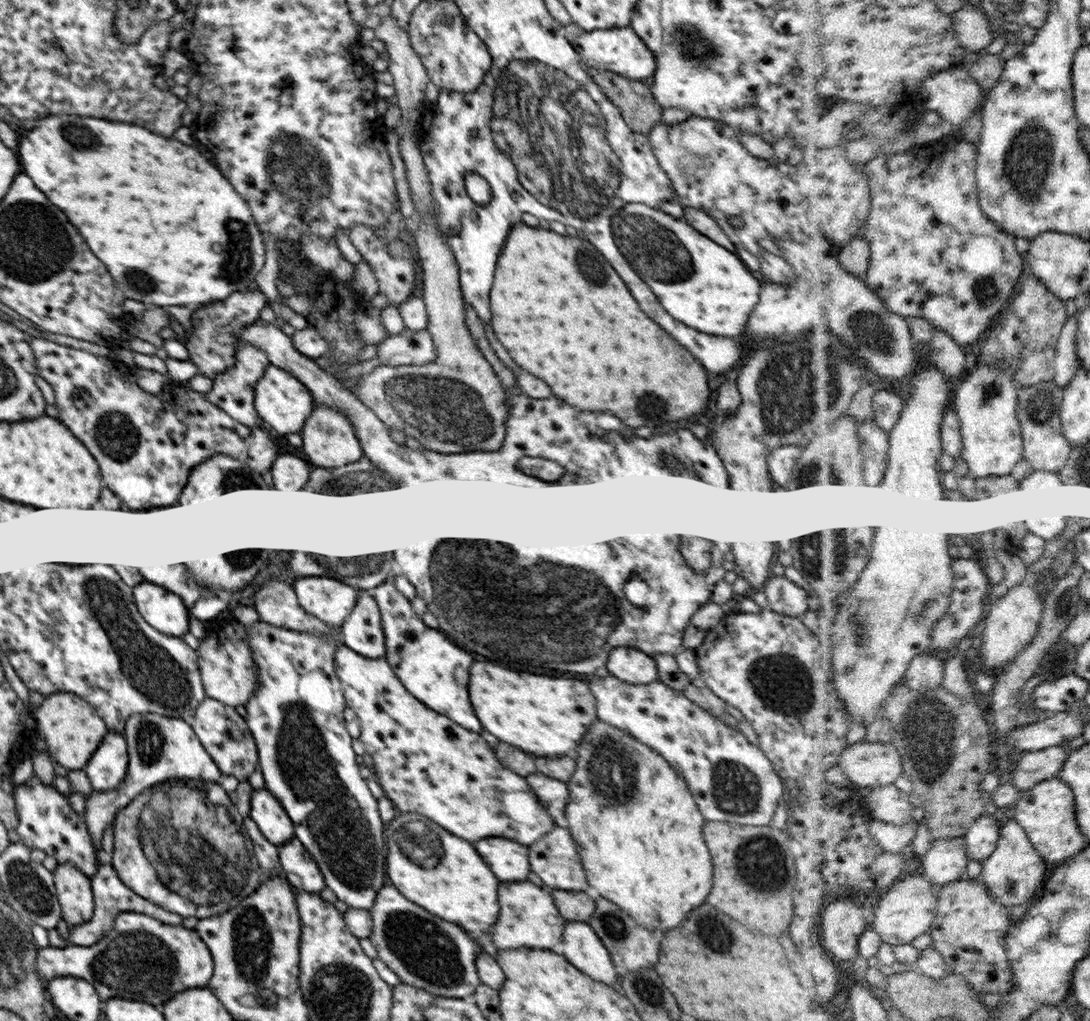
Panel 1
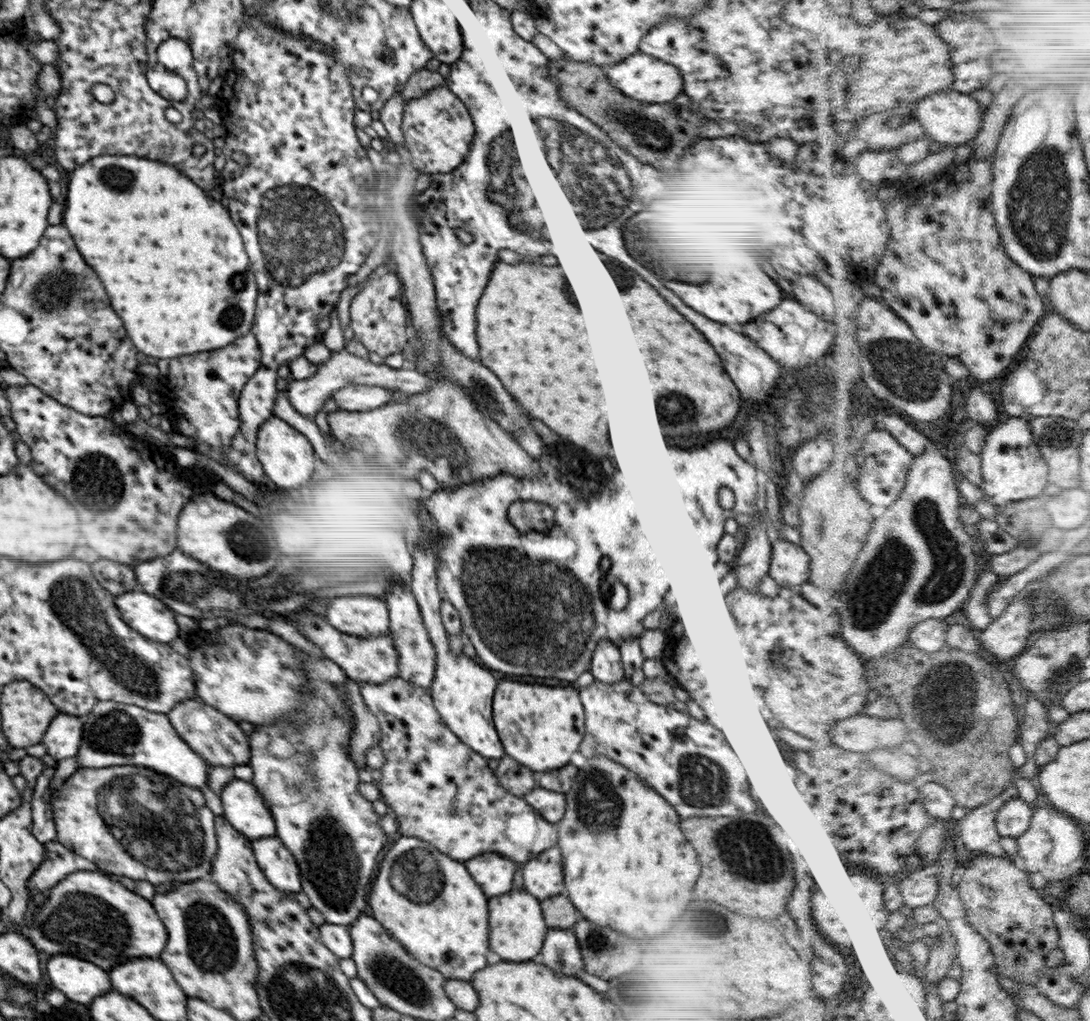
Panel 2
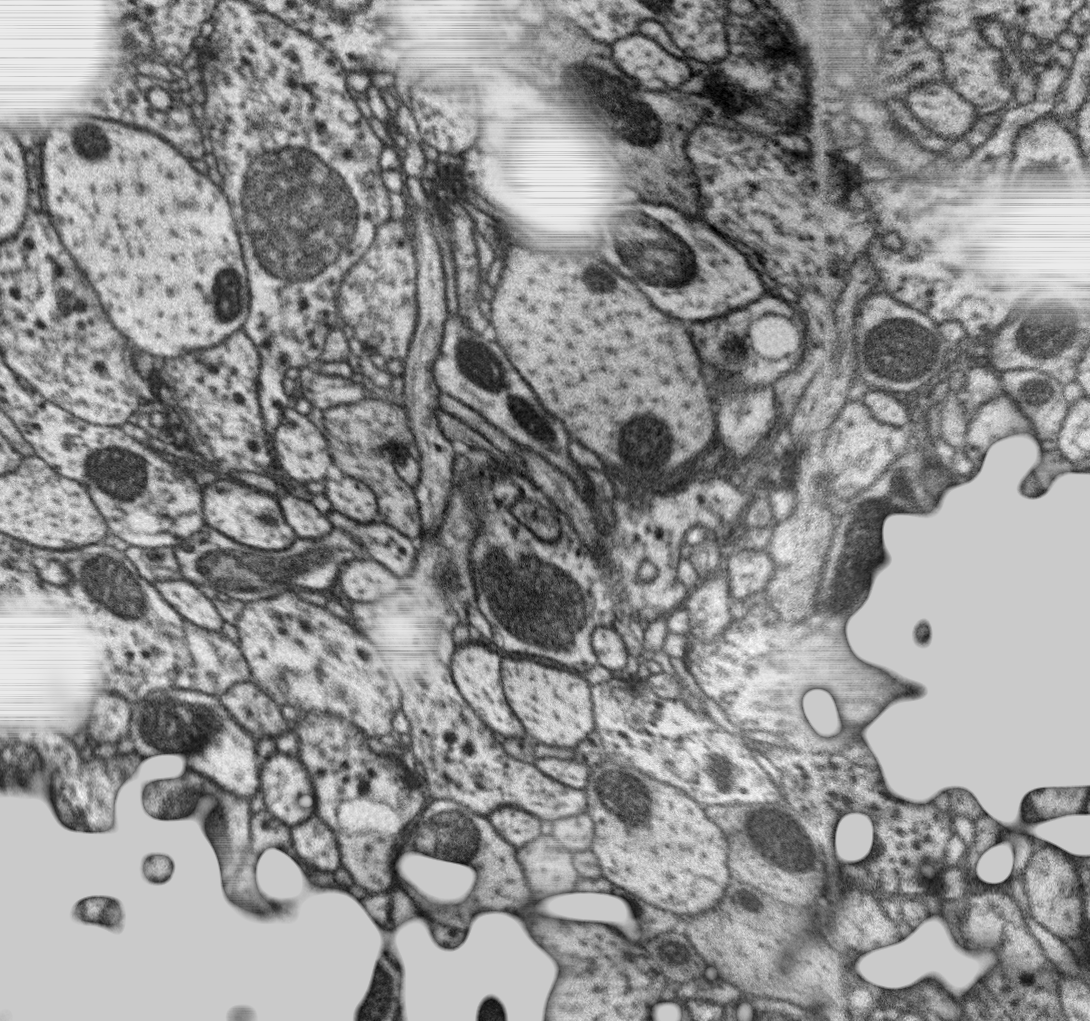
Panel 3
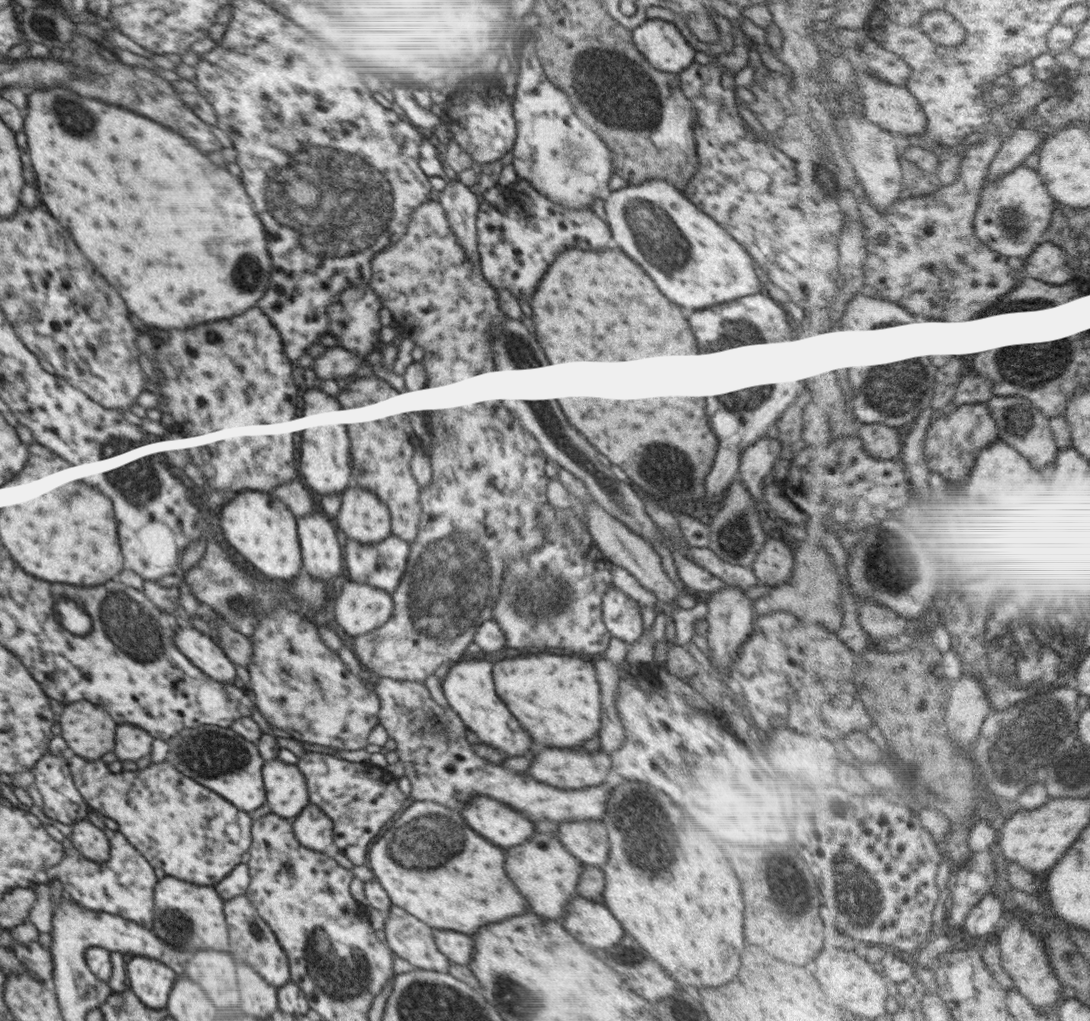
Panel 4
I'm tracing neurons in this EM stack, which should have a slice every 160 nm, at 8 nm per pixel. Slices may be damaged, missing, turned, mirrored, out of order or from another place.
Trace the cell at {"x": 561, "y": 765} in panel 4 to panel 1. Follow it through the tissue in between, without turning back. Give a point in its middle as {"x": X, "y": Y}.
{"x": 553, "y": 793}

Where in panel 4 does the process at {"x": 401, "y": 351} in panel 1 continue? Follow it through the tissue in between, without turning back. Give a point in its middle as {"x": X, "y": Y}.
{"x": 335, "y": 363}

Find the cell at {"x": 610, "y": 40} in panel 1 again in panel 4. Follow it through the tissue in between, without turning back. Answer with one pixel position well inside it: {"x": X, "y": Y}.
{"x": 667, "y": 49}

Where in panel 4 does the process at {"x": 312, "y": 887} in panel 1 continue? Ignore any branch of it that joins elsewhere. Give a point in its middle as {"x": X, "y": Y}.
{"x": 315, "y": 830}

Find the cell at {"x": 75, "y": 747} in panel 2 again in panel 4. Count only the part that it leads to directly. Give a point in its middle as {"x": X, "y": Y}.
{"x": 132, "y": 744}

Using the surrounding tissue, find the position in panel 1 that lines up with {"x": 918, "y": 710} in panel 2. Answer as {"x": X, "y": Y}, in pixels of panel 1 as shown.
{"x": 902, "y": 740}

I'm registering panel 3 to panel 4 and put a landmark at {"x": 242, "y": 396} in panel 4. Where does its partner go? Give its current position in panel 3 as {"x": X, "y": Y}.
{"x": 221, "y": 414}

